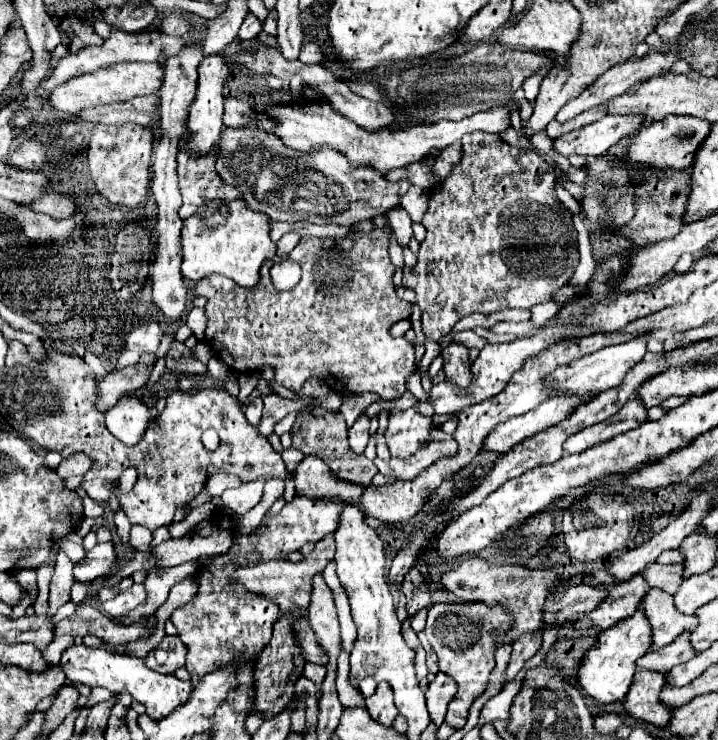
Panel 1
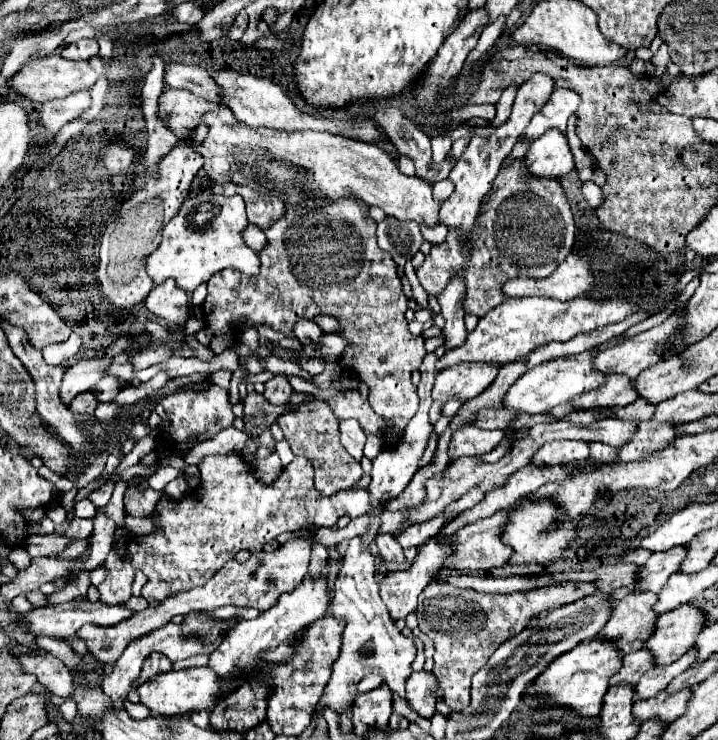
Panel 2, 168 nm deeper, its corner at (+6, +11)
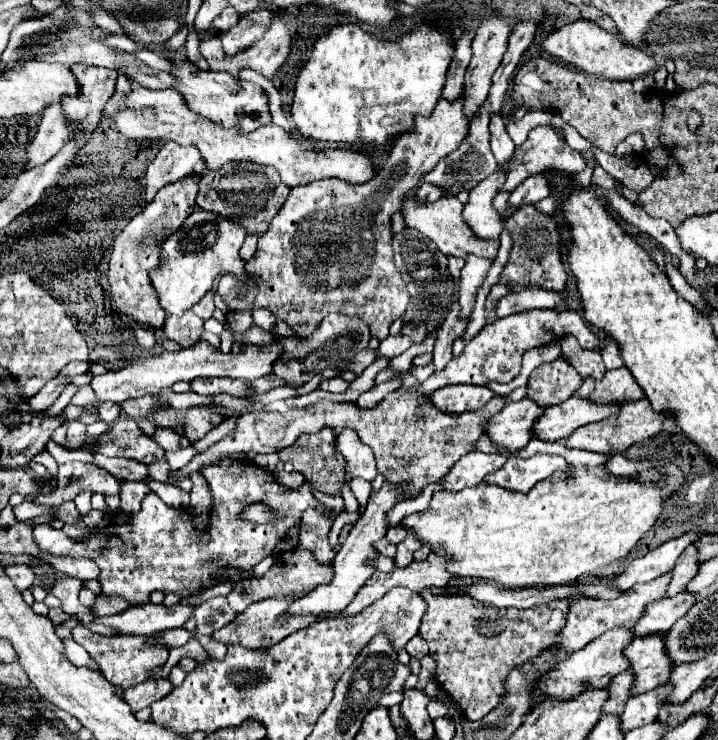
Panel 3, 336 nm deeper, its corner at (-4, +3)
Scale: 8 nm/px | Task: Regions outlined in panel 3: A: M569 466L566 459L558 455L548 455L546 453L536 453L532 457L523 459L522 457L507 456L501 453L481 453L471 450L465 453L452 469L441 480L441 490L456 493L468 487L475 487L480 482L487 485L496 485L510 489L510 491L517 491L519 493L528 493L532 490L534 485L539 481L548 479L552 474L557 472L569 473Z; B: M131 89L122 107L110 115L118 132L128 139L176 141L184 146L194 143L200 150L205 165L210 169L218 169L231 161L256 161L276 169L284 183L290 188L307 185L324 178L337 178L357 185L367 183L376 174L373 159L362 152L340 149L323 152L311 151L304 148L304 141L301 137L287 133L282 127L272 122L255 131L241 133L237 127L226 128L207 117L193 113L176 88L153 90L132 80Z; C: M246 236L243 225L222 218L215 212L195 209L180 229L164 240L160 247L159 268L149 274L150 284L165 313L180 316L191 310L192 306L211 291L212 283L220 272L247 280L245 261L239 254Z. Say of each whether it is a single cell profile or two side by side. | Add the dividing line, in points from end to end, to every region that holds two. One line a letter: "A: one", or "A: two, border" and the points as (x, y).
A: two, border (508, 456), (496, 470), (490, 471), (483, 478), (483, 481)
B: one
C: one

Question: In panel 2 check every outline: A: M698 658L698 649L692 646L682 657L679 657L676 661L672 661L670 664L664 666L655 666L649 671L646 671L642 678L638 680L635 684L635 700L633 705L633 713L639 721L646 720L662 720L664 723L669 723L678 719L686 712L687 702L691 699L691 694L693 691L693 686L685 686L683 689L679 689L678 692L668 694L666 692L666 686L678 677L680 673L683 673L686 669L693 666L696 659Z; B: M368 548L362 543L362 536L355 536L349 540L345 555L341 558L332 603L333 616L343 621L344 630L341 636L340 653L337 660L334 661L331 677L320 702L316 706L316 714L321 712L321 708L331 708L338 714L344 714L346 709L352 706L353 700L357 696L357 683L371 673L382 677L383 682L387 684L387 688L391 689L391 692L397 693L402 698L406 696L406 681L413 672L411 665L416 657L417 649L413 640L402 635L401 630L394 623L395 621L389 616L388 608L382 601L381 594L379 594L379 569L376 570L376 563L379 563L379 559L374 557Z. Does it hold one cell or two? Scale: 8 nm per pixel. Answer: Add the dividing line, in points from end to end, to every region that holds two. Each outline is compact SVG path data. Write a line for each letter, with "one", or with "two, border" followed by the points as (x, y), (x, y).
A: two, border (664, 690), (662, 689), (644, 699), (636, 699)
B: one

